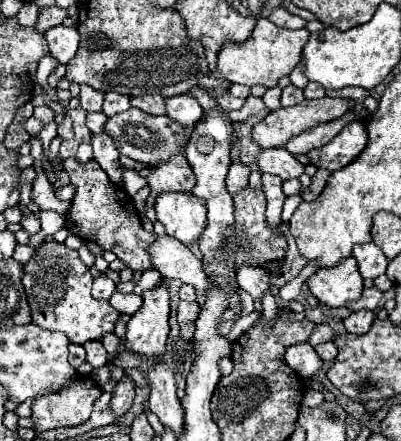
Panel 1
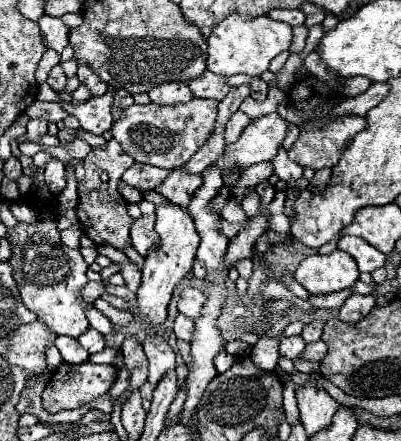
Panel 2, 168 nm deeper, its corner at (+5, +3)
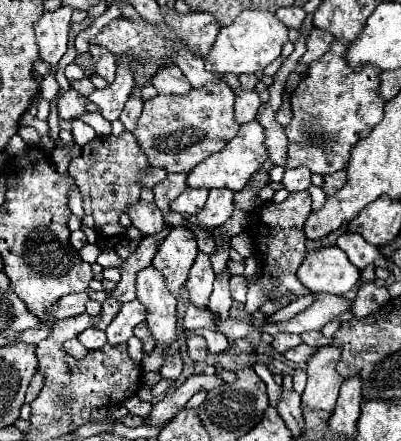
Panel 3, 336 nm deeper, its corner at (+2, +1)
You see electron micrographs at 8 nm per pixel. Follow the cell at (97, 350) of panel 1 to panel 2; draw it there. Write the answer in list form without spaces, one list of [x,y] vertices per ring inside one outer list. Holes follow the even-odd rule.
[[[89,328],[89,332],[79,336],[77,340],[89,354],[97,354],[97,352],[101,352],[105,348],[105,338],[99,332],[95,332],[93,328]]]

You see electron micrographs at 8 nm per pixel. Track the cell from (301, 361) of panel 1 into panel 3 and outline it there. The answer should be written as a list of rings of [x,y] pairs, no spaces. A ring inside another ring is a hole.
[[[276,334],[276,336],[274,336],[274,342],[272,342],[272,348],[274,348],[276,352],[284,354],[286,350],[298,346],[300,342],[302,342],[302,340],[300,340],[300,336],[296,336],[296,334]]]

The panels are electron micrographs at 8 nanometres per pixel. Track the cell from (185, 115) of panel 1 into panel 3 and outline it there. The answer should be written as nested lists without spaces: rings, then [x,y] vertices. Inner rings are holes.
[[[176,64],[162,66],[158,74],[152,78],[152,84],[156,86],[158,94],[186,94],[192,90],[188,78],[176,68]]]

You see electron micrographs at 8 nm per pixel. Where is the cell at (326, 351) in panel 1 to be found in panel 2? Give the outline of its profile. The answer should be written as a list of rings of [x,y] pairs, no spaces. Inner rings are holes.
[[[317,340],[317,342],[311,342],[305,346],[305,352],[303,352],[303,360],[311,360],[311,362],[321,362],[327,354],[327,344],[323,340]]]

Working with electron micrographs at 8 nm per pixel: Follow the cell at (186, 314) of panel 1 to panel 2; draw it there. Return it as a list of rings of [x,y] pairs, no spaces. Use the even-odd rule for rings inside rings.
[[[181,312],[177,314],[175,318],[175,326],[173,326],[173,332],[179,340],[191,340],[191,334],[193,334],[193,320],[191,318],[185,318]]]

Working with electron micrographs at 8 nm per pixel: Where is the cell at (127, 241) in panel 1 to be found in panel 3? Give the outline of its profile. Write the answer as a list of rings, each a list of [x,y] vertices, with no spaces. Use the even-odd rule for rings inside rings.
[[[124,130],[120,136],[96,136],[82,148],[82,158],[88,164],[92,216],[96,222],[96,230],[106,238],[122,236],[124,228],[120,226],[118,216],[122,216],[124,210],[140,198],[140,172],[150,166],[146,154],[142,154],[142,148],[138,146],[134,134]]]

